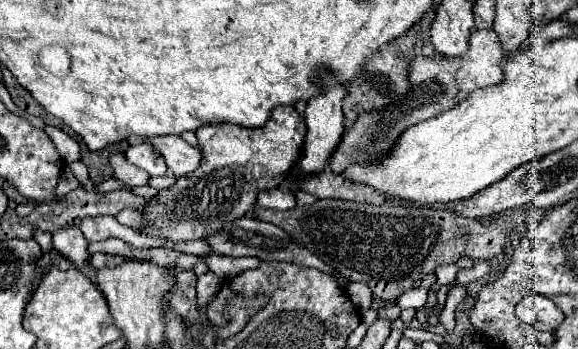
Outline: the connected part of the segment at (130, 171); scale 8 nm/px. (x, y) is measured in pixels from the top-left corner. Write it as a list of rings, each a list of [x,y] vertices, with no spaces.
[[[112,153],[110,155],[110,165],[114,169],[116,179],[120,179],[122,183],[126,183],[130,187],[134,187],[134,185],[146,185],[150,175],[146,175],[146,171],[142,171],[138,167],[134,167],[132,163],[128,163],[124,157],[126,157],[124,153]]]

